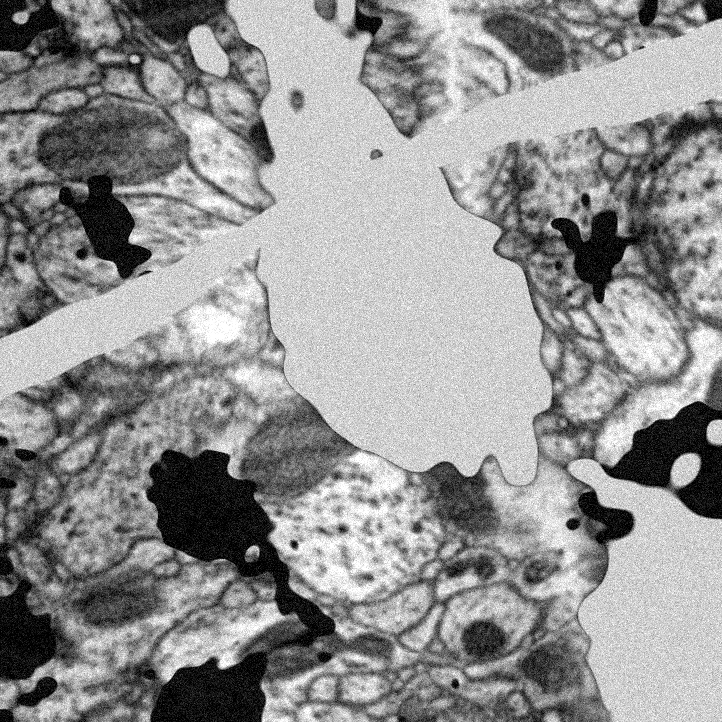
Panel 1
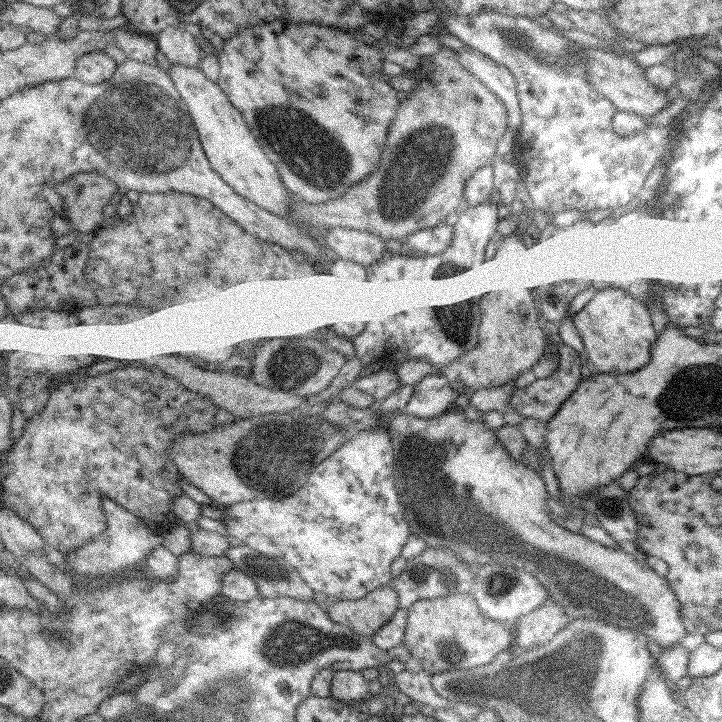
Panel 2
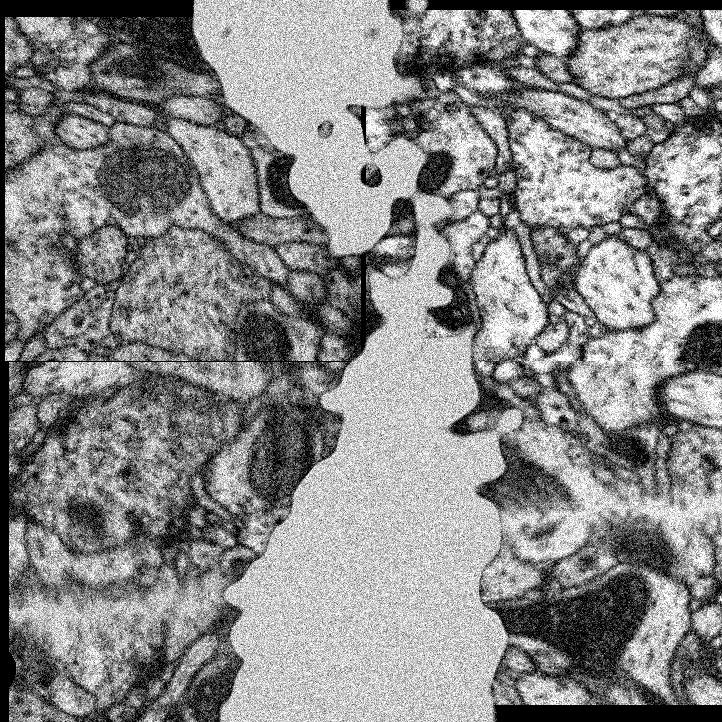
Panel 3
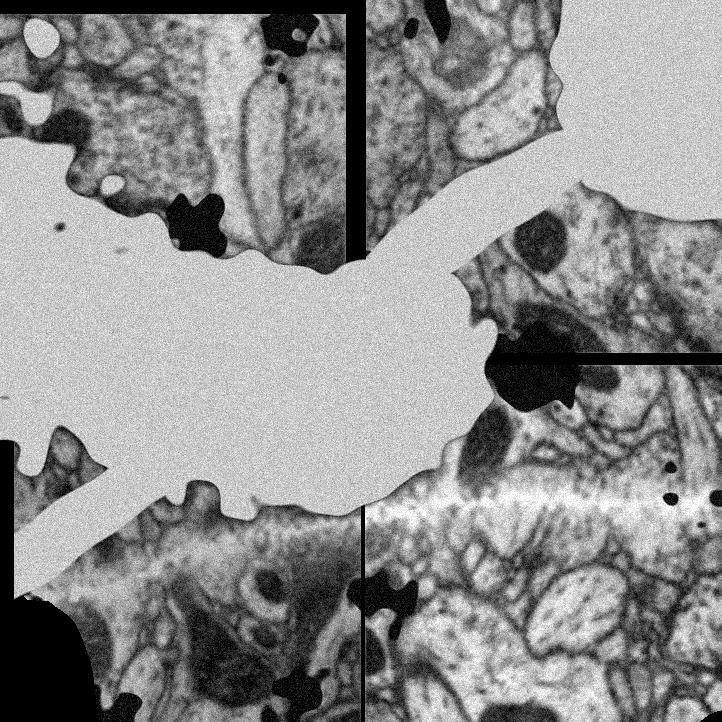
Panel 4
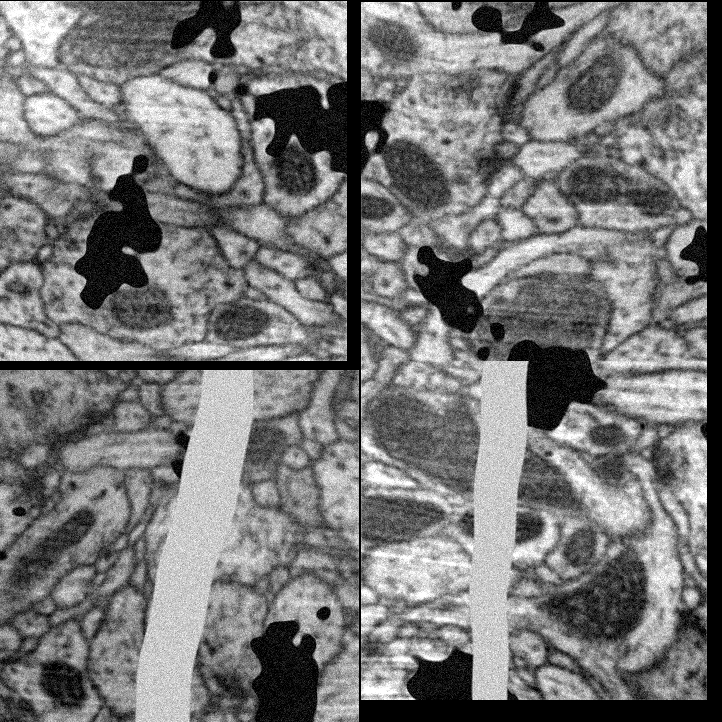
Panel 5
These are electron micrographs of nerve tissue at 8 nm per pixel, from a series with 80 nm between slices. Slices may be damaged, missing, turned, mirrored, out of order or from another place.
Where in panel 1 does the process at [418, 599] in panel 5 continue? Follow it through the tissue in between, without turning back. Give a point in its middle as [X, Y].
[491, 622]

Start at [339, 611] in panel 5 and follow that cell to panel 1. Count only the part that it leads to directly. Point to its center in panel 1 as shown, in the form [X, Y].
[641, 328]

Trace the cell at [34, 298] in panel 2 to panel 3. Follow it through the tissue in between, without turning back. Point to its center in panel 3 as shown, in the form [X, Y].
[88, 323]

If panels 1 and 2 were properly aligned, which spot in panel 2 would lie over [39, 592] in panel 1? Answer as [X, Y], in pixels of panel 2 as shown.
[34, 573]

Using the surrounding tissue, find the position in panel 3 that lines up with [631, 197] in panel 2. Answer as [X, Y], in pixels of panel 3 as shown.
[618, 217]

